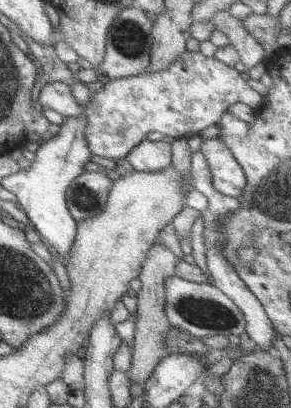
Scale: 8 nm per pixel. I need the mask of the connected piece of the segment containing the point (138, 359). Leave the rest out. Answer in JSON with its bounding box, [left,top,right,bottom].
[126,243,179,386]

